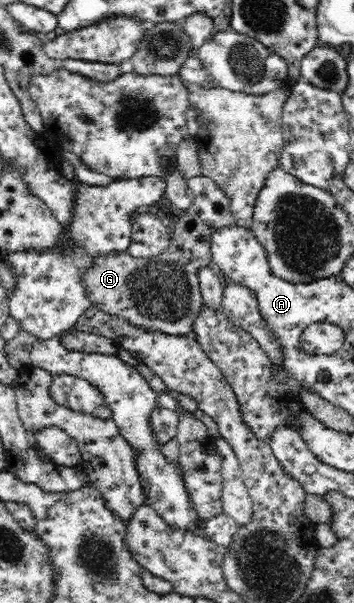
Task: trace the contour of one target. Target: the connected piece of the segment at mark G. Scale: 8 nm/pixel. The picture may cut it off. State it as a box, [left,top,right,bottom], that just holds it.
[80,175,236,337]

